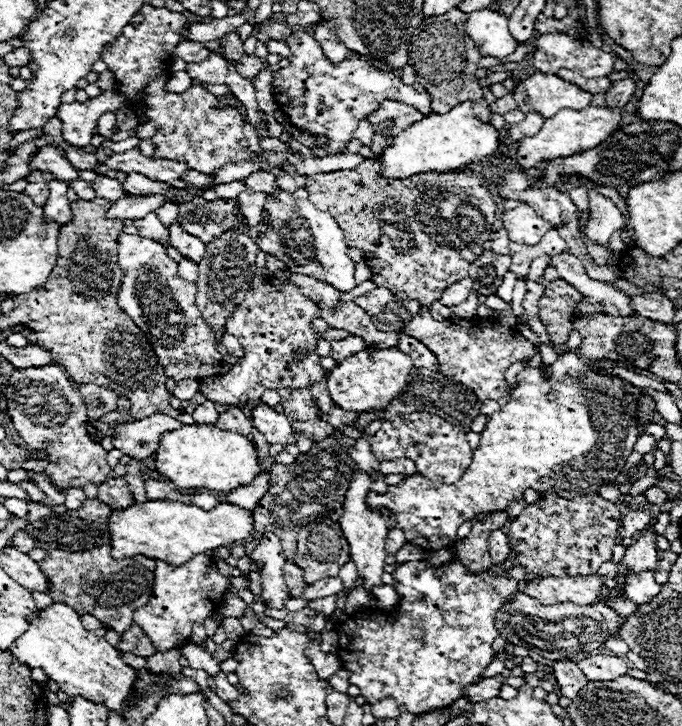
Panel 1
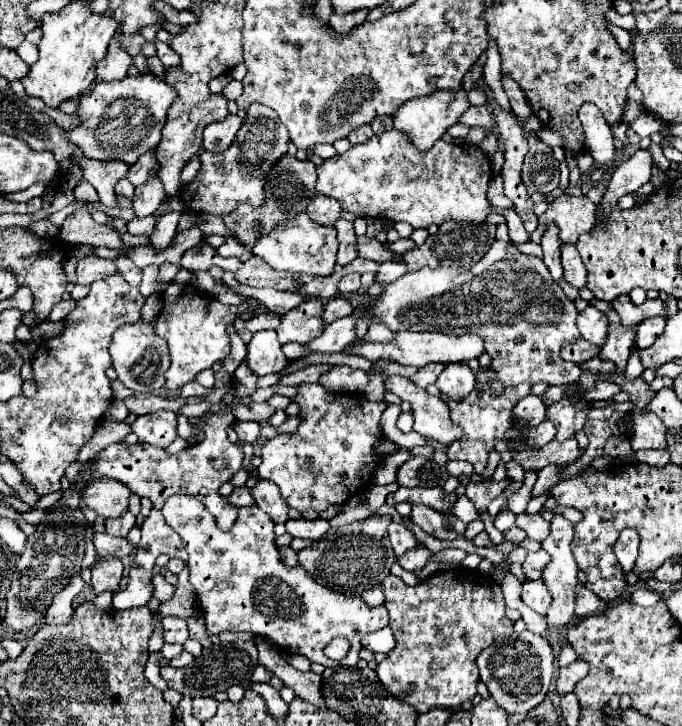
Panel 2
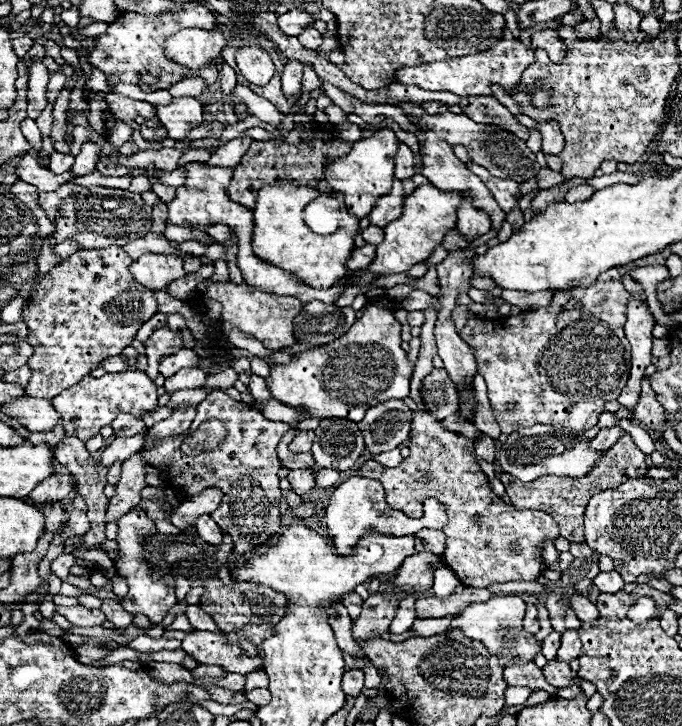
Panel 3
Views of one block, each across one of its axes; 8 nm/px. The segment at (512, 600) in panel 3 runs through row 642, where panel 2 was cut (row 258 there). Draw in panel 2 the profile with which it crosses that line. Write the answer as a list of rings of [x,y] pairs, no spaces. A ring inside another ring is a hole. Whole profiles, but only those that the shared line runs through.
[[[496,240],[496,242],[492,244],[492,248],[484,254],[484,258],[482,258],[476,266],[472,266],[470,270],[454,268],[454,266],[450,266],[450,268],[446,268],[446,266],[444,266],[444,268],[442,268],[442,266],[440,266],[440,268],[428,268],[428,266],[424,266],[424,268],[420,268],[418,272],[406,272],[406,274],[400,276],[396,282],[384,286],[384,292],[382,292],[376,300],[372,300],[372,304],[368,304],[366,314],[368,314],[370,318],[378,320],[380,324],[388,326],[388,328],[394,330],[394,332],[398,332],[398,330],[412,330],[412,332],[448,332],[448,334],[472,332],[472,334],[476,334],[476,336],[484,336],[484,350],[492,356],[490,368],[496,372],[496,378],[498,378],[504,386],[516,386],[516,384],[522,384],[522,382],[526,382],[526,384],[544,382],[544,384],[548,384],[548,386],[560,386],[560,384],[566,384],[566,382],[578,382],[582,370],[580,370],[576,364],[564,362],[564,360],[560,358],[560,348],[562,348],[562,344],[564,344],[564,342],[574,342],[574,340],[580,336],[580,332],[578,332],[578,328],[576,328],[578,310],[574,308],[574,302],[566,298],[566,294],[562,292],[562,288],[560,288],[558,284],[554,284],[554,280],[552,280],[550,274],[540,274],[540,270],[538,270],[538,272],[536,272],[536,270],[538,270],[538,262],[532,264],[532,256],[520,254],[512,242]]]

